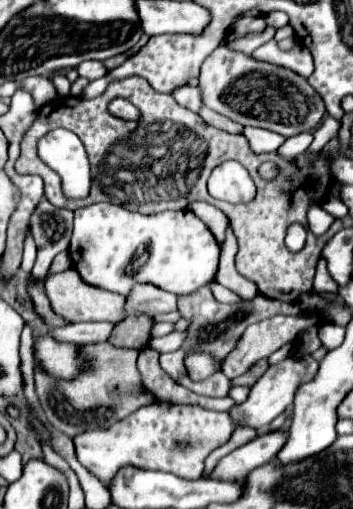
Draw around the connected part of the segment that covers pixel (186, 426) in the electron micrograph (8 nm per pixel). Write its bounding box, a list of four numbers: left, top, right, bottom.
[73,401,235,489]

